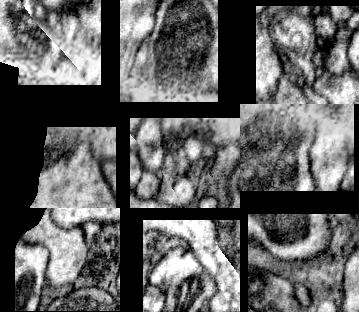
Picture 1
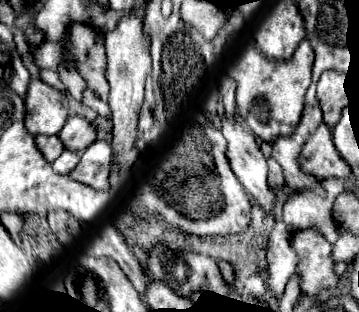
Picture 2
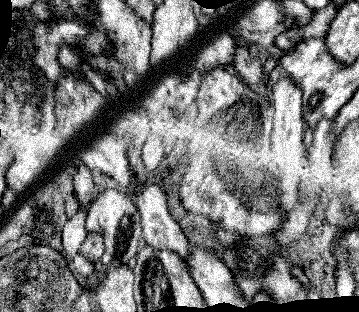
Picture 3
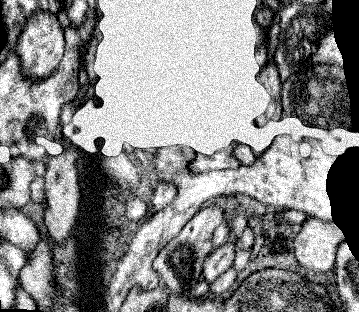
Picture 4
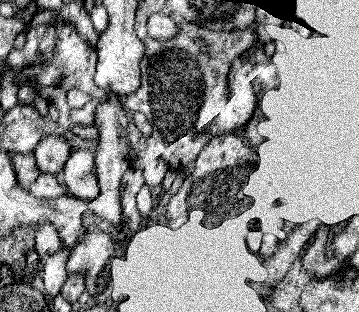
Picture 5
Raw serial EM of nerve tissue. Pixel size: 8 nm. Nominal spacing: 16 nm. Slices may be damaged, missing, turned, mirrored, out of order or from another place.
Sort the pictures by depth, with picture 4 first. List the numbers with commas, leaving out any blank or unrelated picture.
4, 2, 1, 3, 5

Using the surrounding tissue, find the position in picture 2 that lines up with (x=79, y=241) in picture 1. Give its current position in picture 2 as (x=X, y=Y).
(x=9, y=242)

